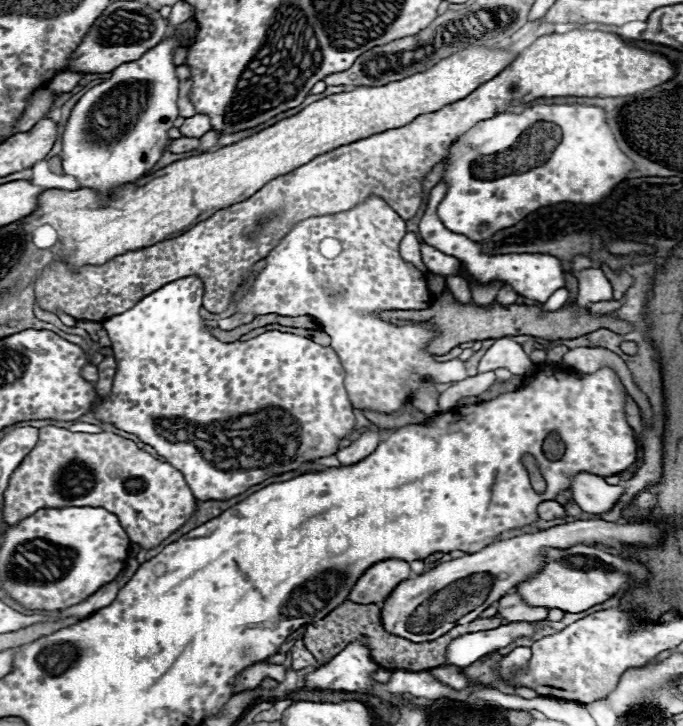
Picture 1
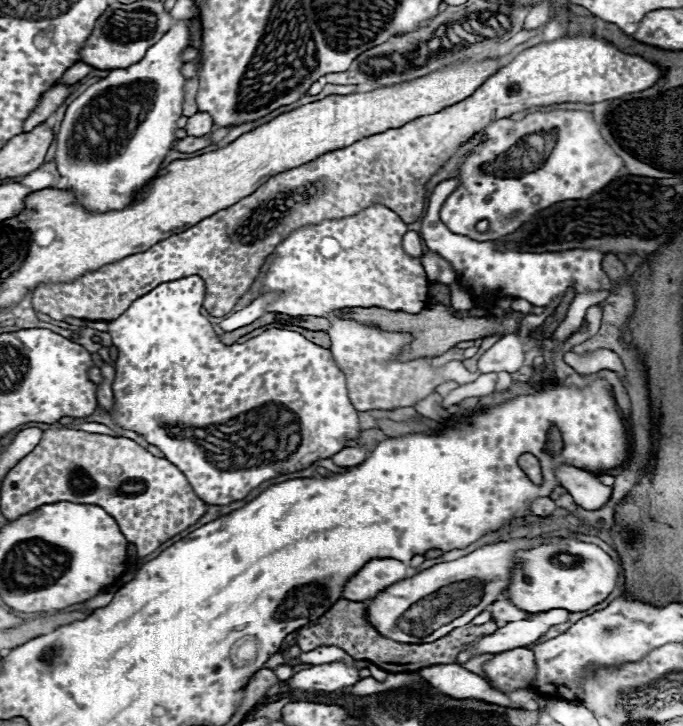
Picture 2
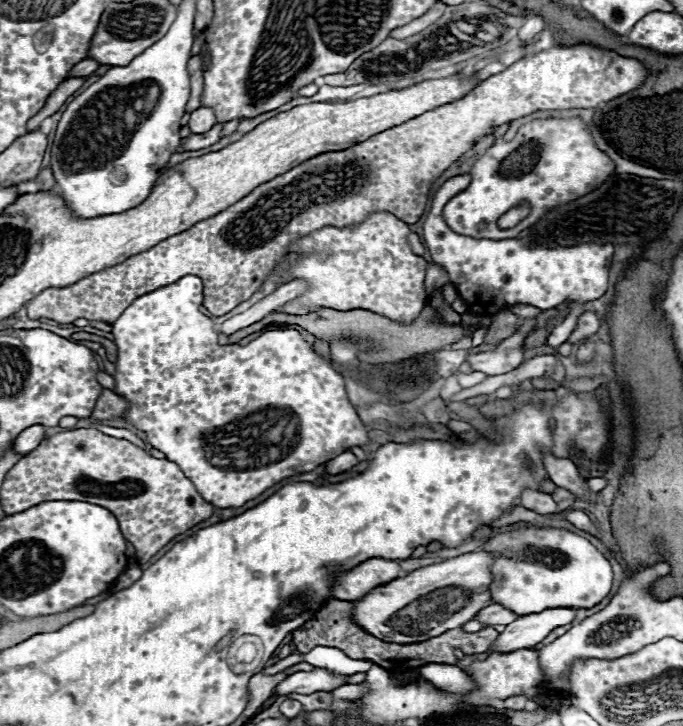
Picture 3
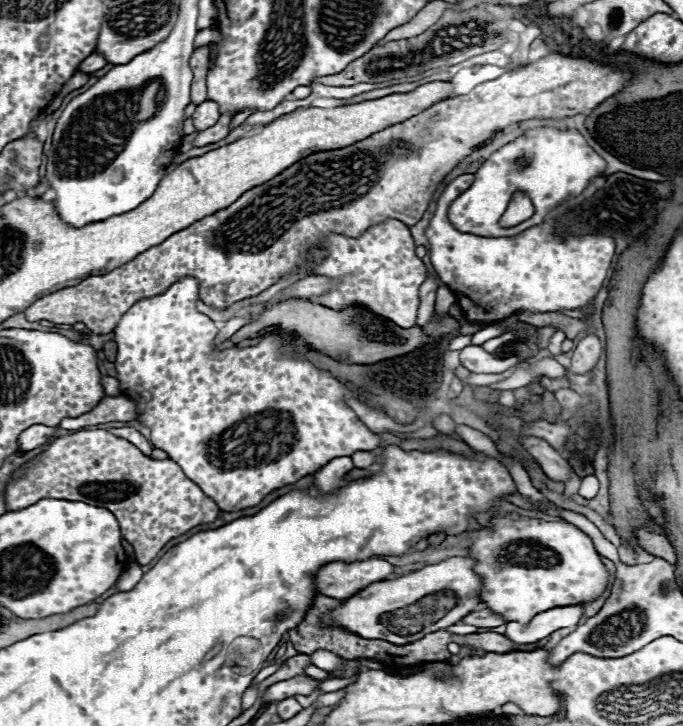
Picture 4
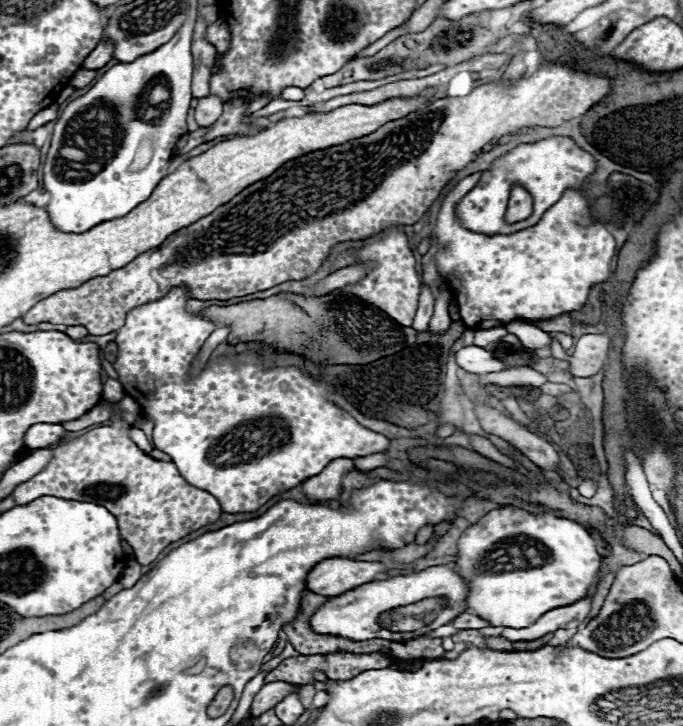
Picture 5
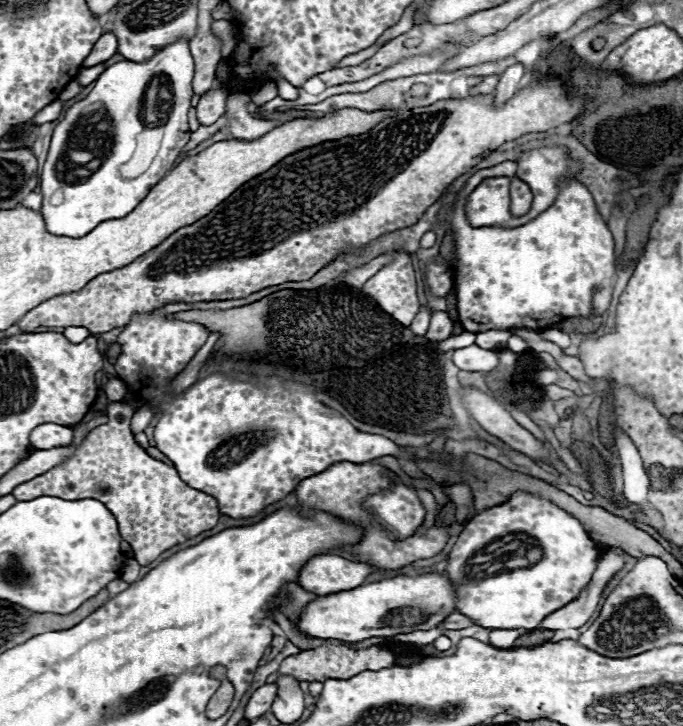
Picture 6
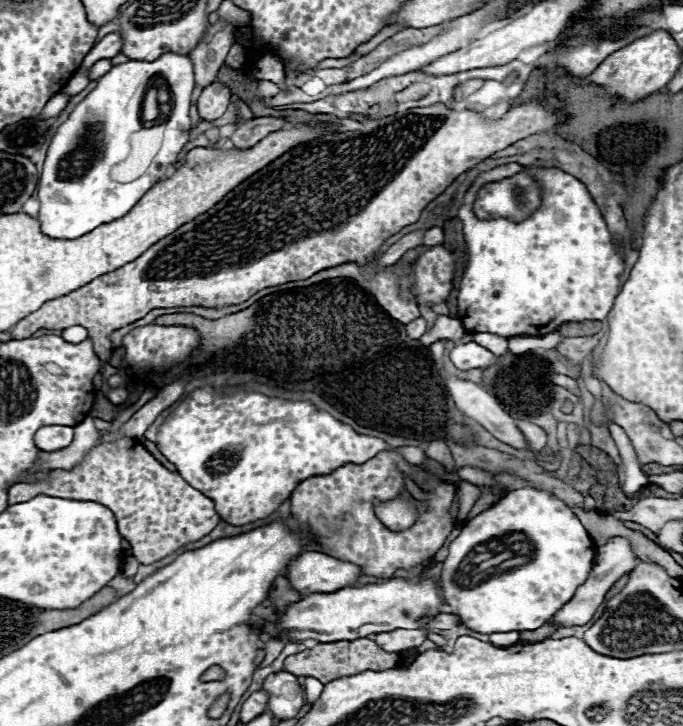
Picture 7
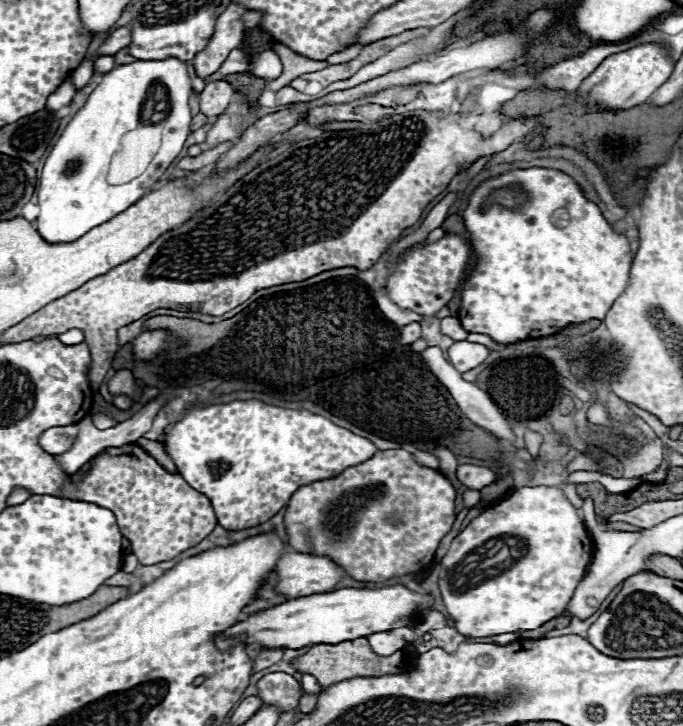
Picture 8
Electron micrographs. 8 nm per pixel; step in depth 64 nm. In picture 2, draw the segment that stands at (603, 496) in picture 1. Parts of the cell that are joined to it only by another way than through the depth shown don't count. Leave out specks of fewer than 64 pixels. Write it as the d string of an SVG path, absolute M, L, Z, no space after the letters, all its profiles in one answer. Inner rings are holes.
M560 466L556 470L558 482L572 494L574 502L584 510L600 510L612 496L612 486L604 486L592 472L572 466Z

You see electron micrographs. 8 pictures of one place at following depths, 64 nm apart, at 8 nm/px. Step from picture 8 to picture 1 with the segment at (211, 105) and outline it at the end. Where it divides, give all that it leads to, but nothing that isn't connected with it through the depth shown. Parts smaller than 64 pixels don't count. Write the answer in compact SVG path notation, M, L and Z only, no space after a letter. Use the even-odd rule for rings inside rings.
M196 114L192 118L186 118L184 124L180 126L182 136L186 138L200 138L202 134L206 134L210 130L210 120L204 114Z

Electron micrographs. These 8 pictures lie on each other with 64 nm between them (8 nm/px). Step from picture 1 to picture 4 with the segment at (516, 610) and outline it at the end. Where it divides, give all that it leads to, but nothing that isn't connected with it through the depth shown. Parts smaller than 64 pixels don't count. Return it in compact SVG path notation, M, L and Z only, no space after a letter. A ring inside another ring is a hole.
M482 608L482 610L476 610L476 612L468 614L462 620L462 624L472 624L472 626L478 626L478 628L496 628L496 626L506 624L506 620L500 614L492 612L490 608Z

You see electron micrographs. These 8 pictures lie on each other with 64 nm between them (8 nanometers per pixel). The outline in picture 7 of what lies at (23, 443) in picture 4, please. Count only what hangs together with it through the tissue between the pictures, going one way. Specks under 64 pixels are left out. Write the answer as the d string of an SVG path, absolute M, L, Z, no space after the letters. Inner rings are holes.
M44 426L34 434L34 442L40 450L54 452L56 448L66 448L72 442L74 428L70 426Z

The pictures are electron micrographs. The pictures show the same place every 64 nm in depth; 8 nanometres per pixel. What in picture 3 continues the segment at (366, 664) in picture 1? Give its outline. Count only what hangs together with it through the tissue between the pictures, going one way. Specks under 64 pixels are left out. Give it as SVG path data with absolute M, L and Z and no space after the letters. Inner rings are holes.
M314 668L310 672L296 672L276 686L278 696L288 694L312 694L312 692L332 692L338 686L348 684L348 676L328 672L324 668Z

